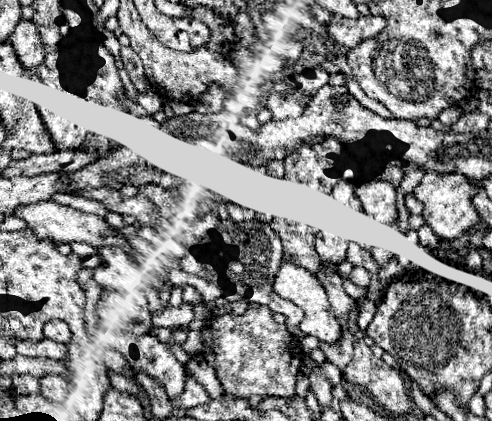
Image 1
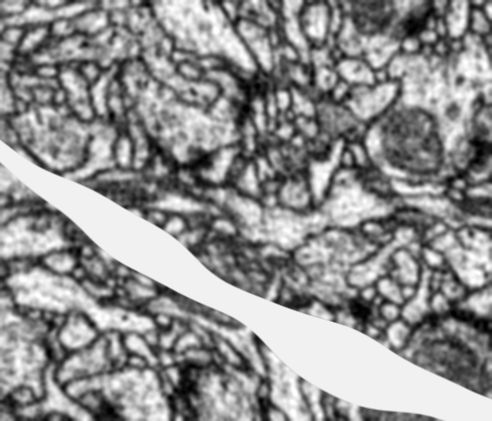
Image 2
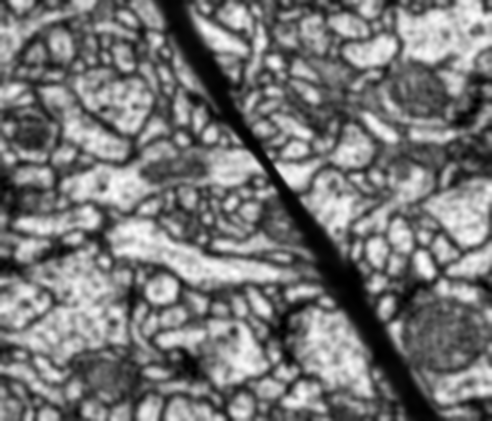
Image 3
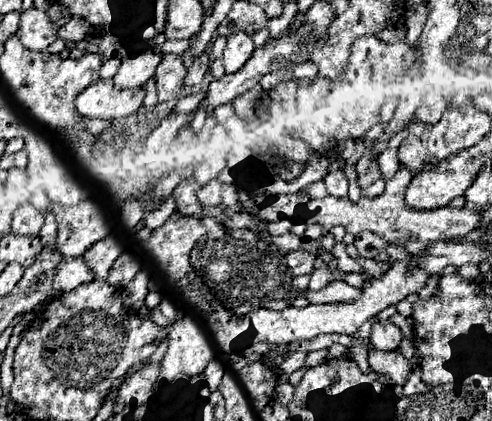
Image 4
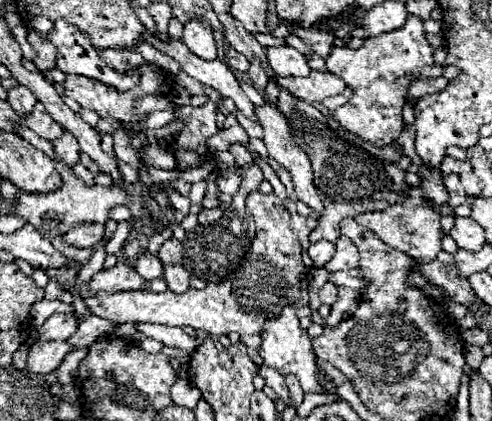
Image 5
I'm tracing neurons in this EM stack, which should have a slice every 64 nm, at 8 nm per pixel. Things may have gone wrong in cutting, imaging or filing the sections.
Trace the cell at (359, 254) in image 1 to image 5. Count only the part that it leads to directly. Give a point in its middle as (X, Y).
(320, 253)

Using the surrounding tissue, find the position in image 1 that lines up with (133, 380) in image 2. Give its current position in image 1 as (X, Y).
(154, 345)

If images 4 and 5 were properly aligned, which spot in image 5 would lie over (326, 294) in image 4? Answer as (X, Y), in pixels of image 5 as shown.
(137, 279)

